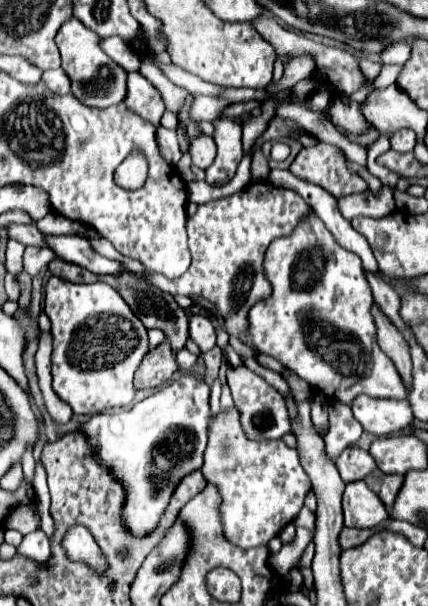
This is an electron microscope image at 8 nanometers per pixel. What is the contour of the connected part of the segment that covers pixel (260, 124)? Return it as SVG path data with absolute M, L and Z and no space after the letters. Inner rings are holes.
M267 100L267 102L263 104L263 114L257 116L257 118L251 118L251 120L243 126L243 150L245 150L245 154L251 152L251 146L255 144L255 140L265 132L267 122L269 122L269 120L273 118L273 114L275 114L273 106L275 106L275 102L273 102L273 100Z

